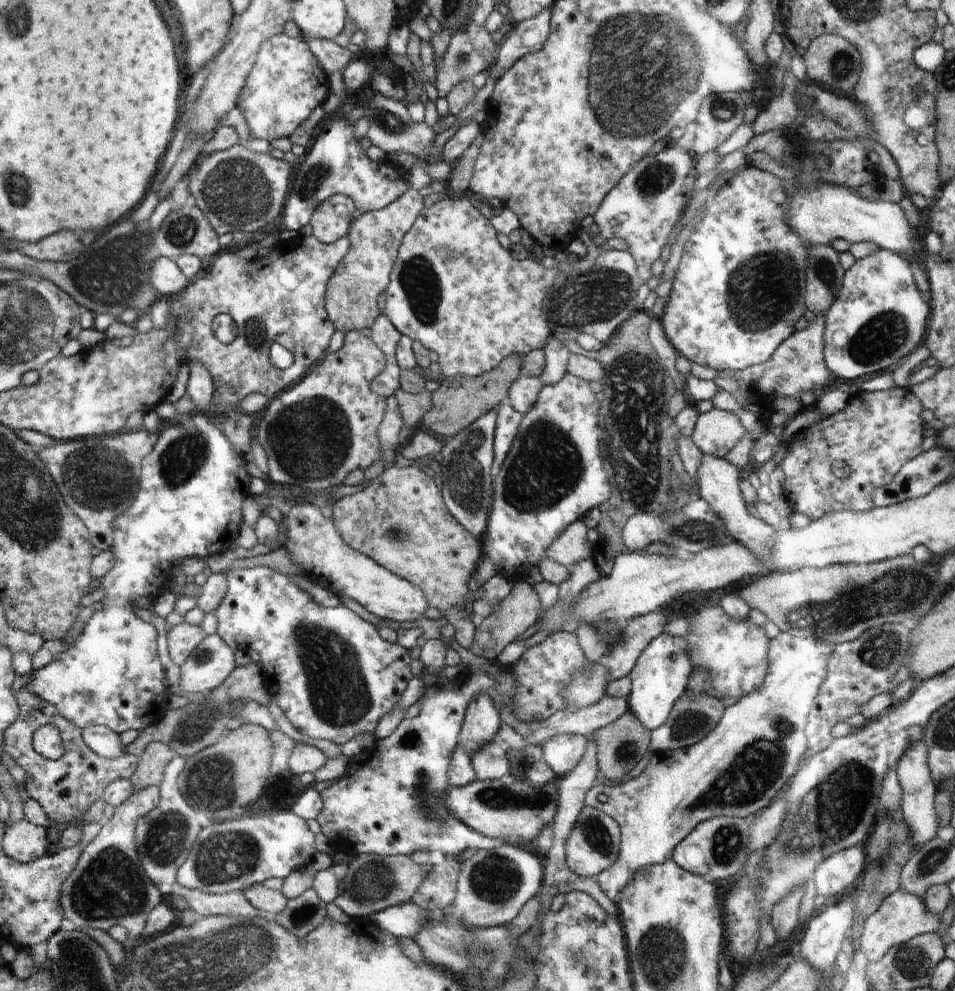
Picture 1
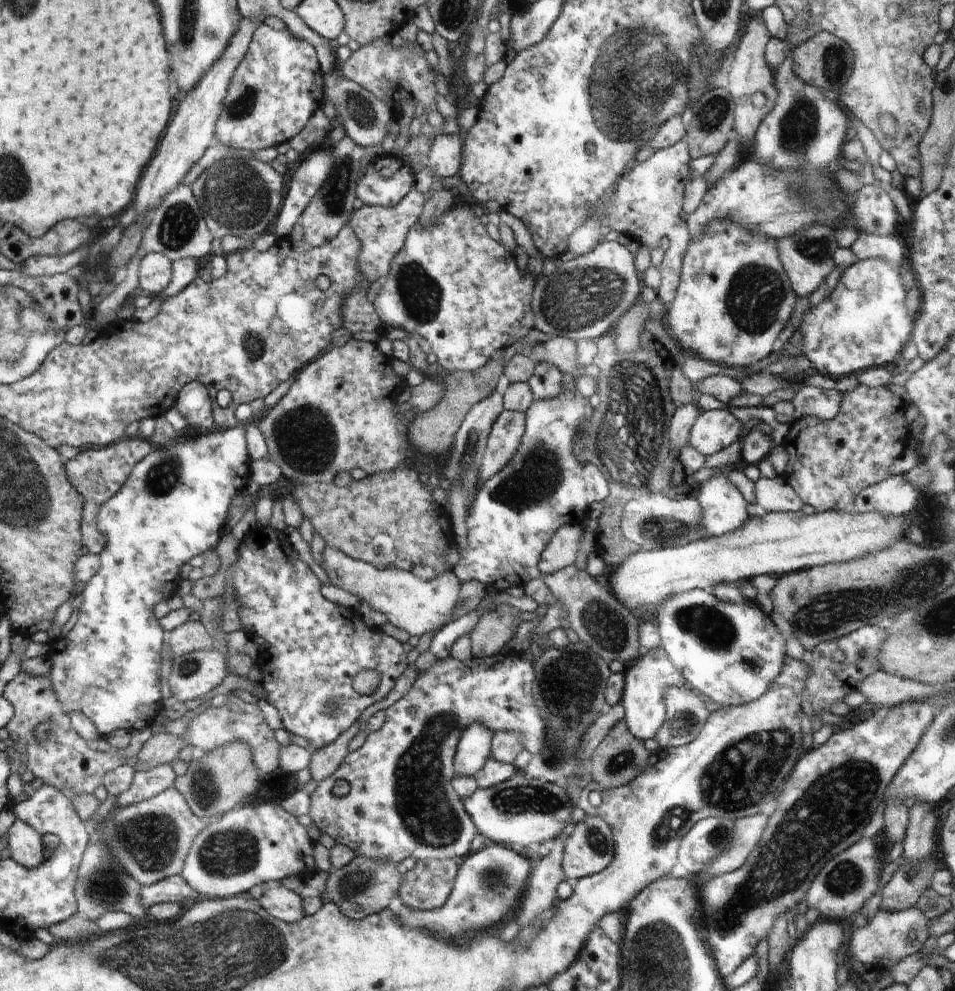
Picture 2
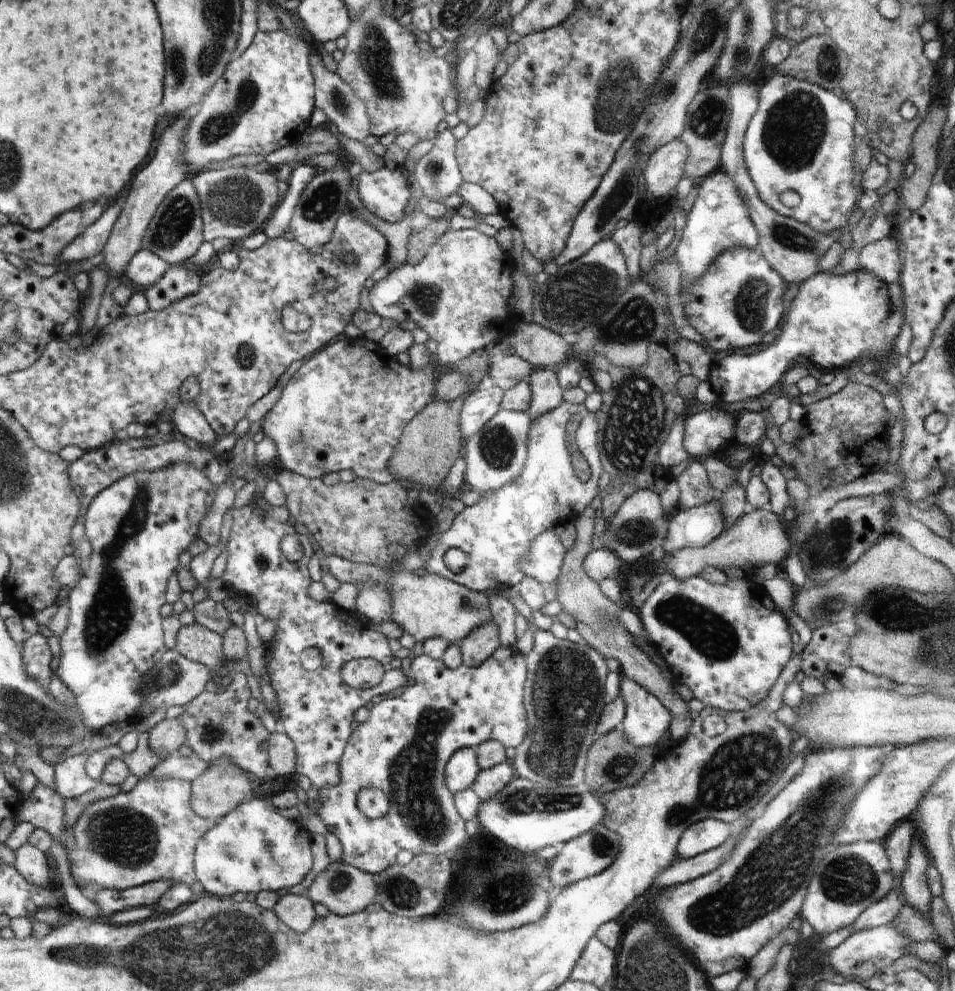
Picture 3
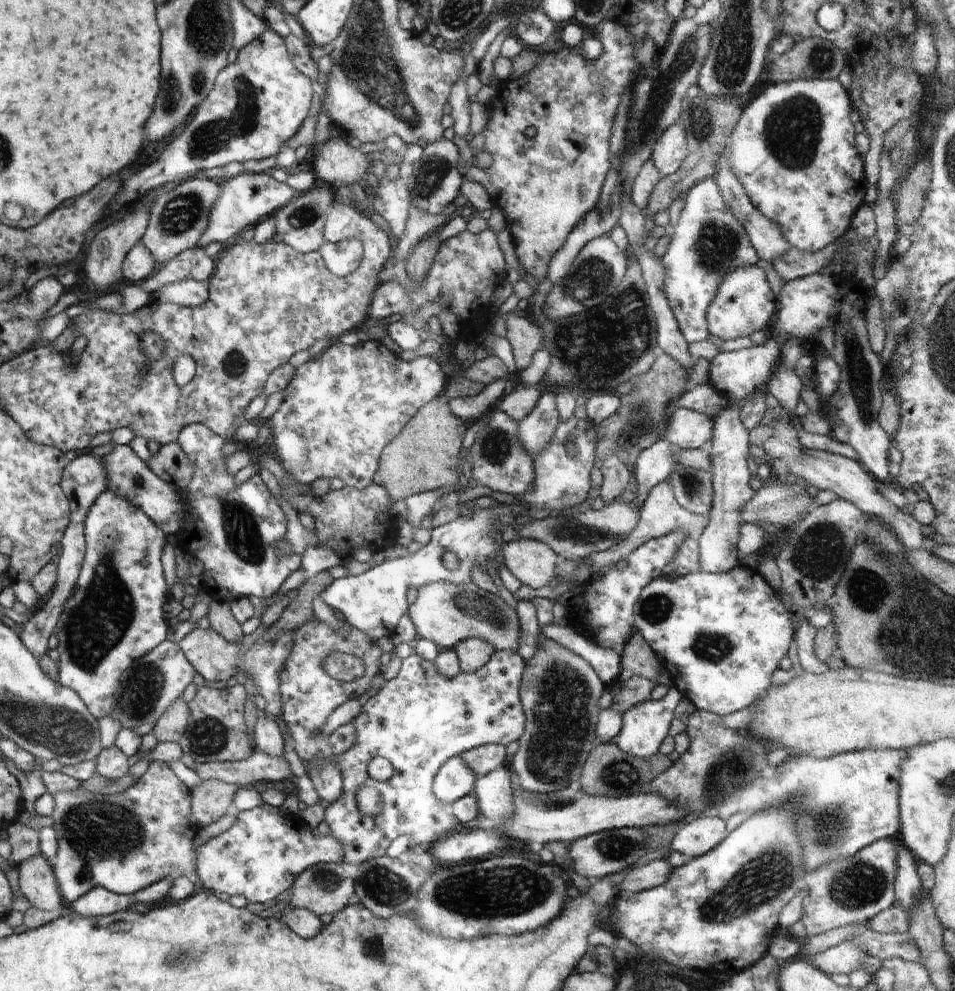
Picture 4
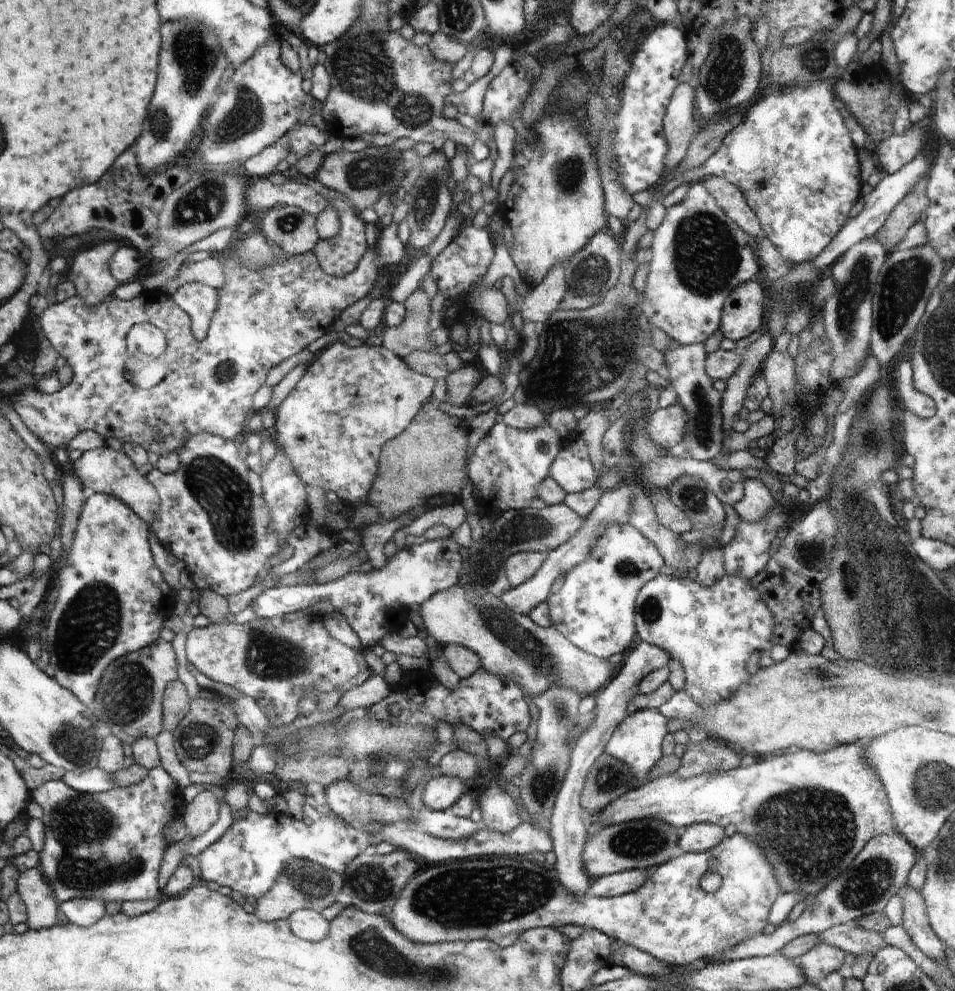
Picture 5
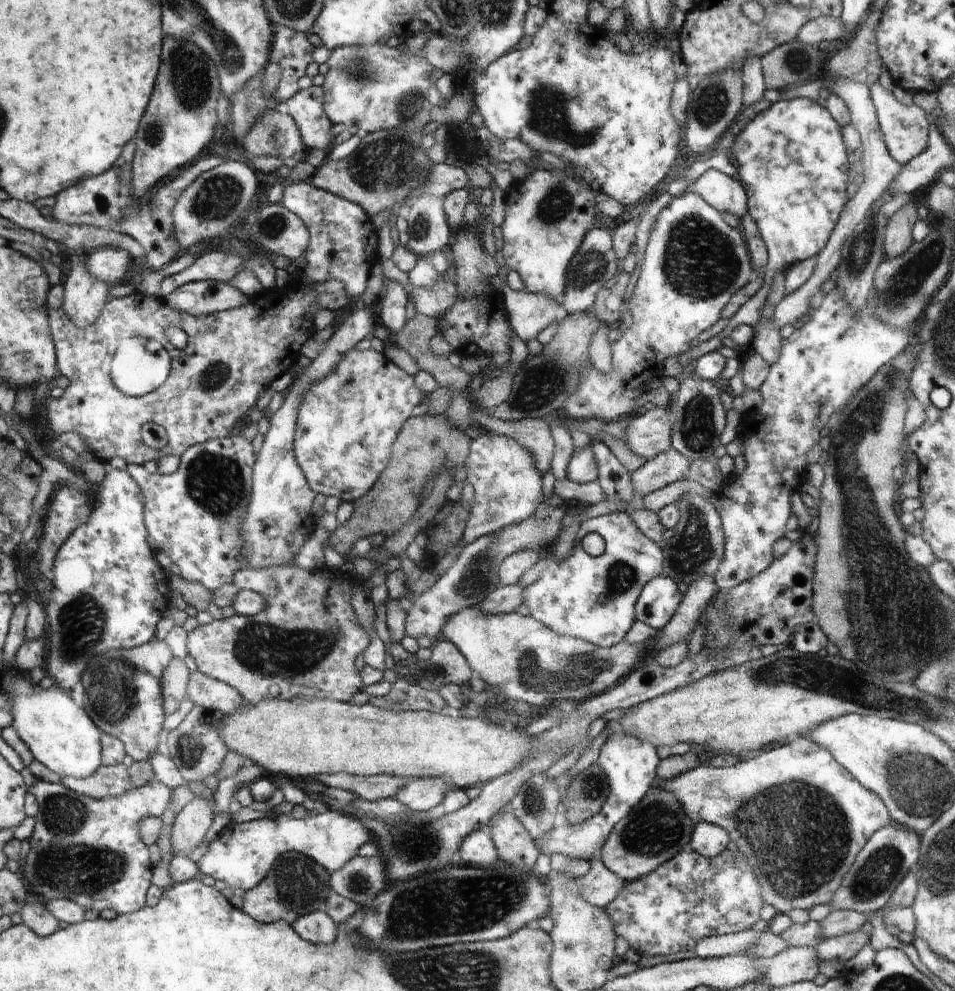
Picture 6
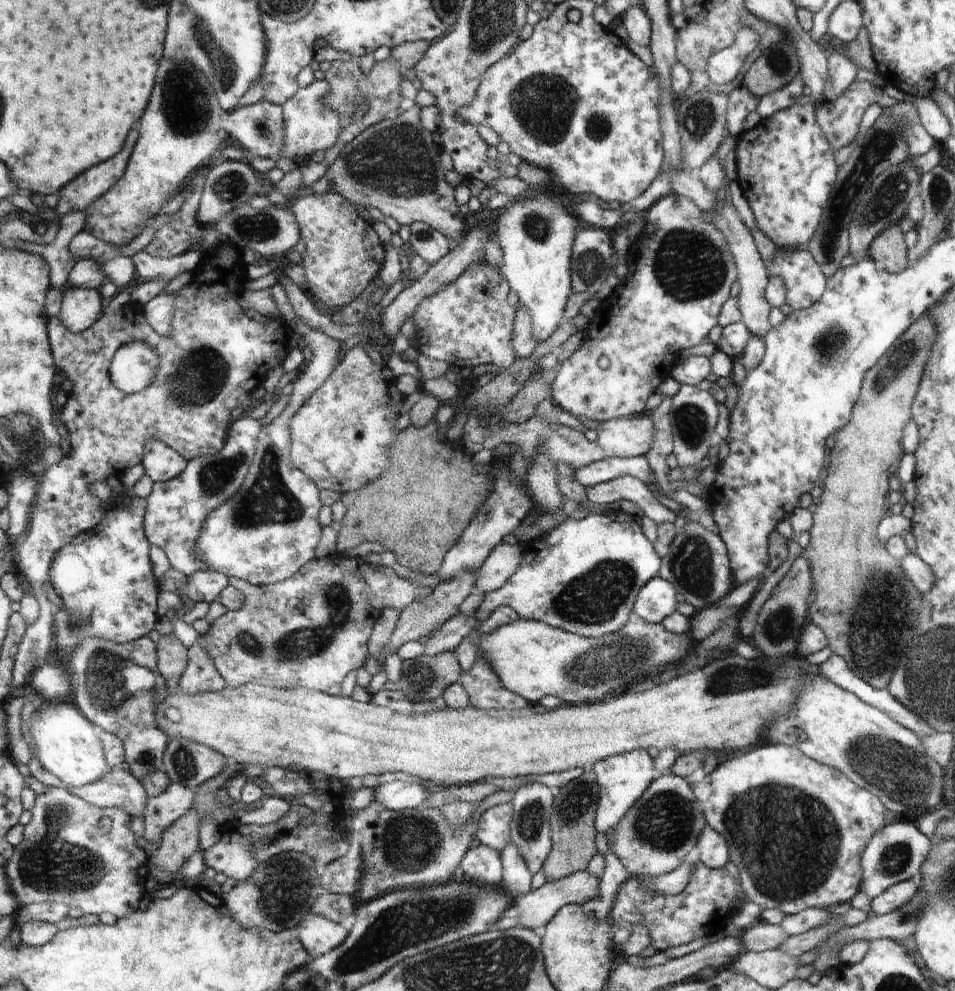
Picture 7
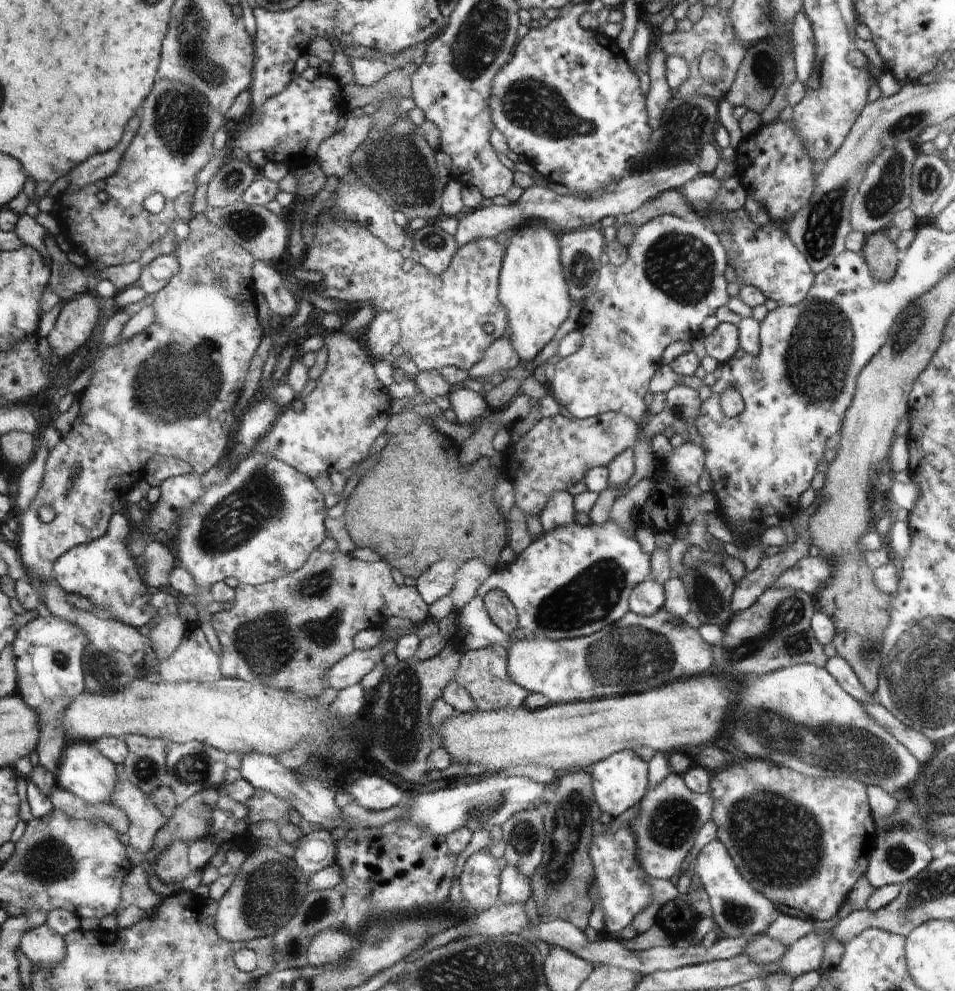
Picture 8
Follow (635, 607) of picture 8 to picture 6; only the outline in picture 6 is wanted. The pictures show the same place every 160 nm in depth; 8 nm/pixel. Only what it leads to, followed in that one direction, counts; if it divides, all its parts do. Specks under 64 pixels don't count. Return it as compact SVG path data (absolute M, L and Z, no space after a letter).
M657 576L645 584L637 602L637 619L652 628L663 629L681 604L684 593L667 576Z

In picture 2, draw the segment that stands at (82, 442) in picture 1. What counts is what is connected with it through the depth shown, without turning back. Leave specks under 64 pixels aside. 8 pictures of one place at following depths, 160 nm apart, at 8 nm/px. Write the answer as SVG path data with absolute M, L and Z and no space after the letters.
M136 436L127 437L117 443L105 447L90 447L81 449L77 456L67 459L65 472L70 472L70 480L74 480L74 488L86 496L86 520L82 520L82 542L90 553L99 555L105 548L105 536L97 528L98 511L111 499L129 478L132 468L145 456L152 454L154 448L146 439Z

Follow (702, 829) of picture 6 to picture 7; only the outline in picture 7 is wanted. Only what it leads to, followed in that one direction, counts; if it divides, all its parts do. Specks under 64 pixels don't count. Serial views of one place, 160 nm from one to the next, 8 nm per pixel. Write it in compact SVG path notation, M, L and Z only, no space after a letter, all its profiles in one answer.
M709 826L702 832L696 850L699 852L699 862L709 868L724 870L729 862L729 851L724 838Z

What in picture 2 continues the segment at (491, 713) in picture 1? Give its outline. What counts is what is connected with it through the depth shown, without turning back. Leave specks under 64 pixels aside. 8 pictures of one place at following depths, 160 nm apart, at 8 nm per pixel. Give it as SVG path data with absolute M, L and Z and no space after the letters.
M482 723L470 724L462 732L454 761L456 775L473 776L491 756L492 730Z

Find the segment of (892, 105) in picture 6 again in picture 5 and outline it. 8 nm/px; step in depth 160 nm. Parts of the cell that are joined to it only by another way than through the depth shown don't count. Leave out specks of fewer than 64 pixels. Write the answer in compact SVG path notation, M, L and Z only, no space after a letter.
M912 124L911 130L903 135L890 135L877 146L878 169L883 169L887 174L897 173L903 166L915 159L923 145L924 133L916 130Z

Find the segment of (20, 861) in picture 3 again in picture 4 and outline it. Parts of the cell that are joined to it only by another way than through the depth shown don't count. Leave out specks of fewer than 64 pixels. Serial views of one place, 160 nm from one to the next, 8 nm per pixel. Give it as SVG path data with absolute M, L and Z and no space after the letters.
M41 854L22 861L18 867L20 890L33 907L50 912L65 908L56 873Z

